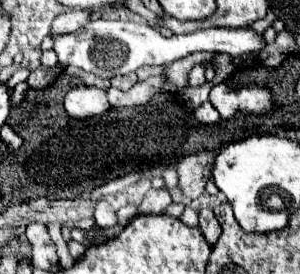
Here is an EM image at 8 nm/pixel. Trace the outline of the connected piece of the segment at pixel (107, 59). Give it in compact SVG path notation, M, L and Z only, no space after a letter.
M97 19L93 23L87 23L79 33L67 33L55 37L53 51L59 57L59 63L63 67L73 65L83 71L95 73L97 77L113 79L115 75L125 75L131 71L137 71L143 65L171 65L177 59L183 59L187 55L193 55L201 49L215 49L215 53L227 53L231 57L239 57L243 53L257 55L265 47L263 37L251 29L203 29L195 33L185 35L171 35L163 37L157 29L149 25L139 25L131 21L105 21Z

